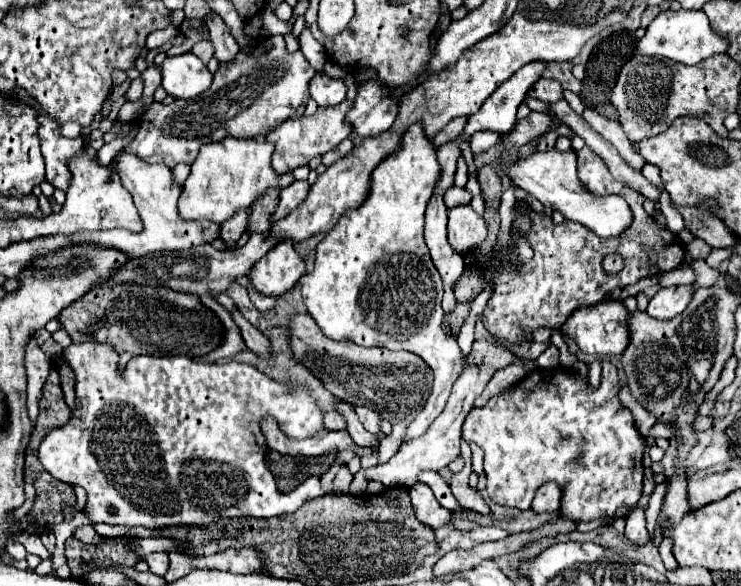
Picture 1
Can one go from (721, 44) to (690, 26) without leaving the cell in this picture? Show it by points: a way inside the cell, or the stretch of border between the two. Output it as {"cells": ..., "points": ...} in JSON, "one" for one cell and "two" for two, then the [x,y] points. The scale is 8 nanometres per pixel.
{"cells":"one","points":[[706,35]]}

